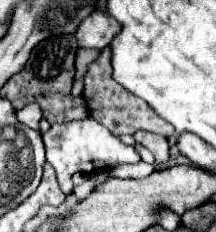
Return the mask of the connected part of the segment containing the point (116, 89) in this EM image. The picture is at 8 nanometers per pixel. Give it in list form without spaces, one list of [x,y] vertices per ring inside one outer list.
[[[105,47],[99,55],[97,61],[93,61],[89,65],[89,71],[85,75],[85,93],[83,93],[87,107],[91,111],[91,117],[97,119],[99,123],[103,123],[109,131],[113,131],[115,135],[133,135],[139,129],[163,135],[163,137],[171,137],[173,135],[173,125],[165,123],[159,115],[155,115],[155,111],[143,101],[137,99],[133,93],[125,91],[113,77],[111,77],[111,67],[109,67],[109,47]]]

